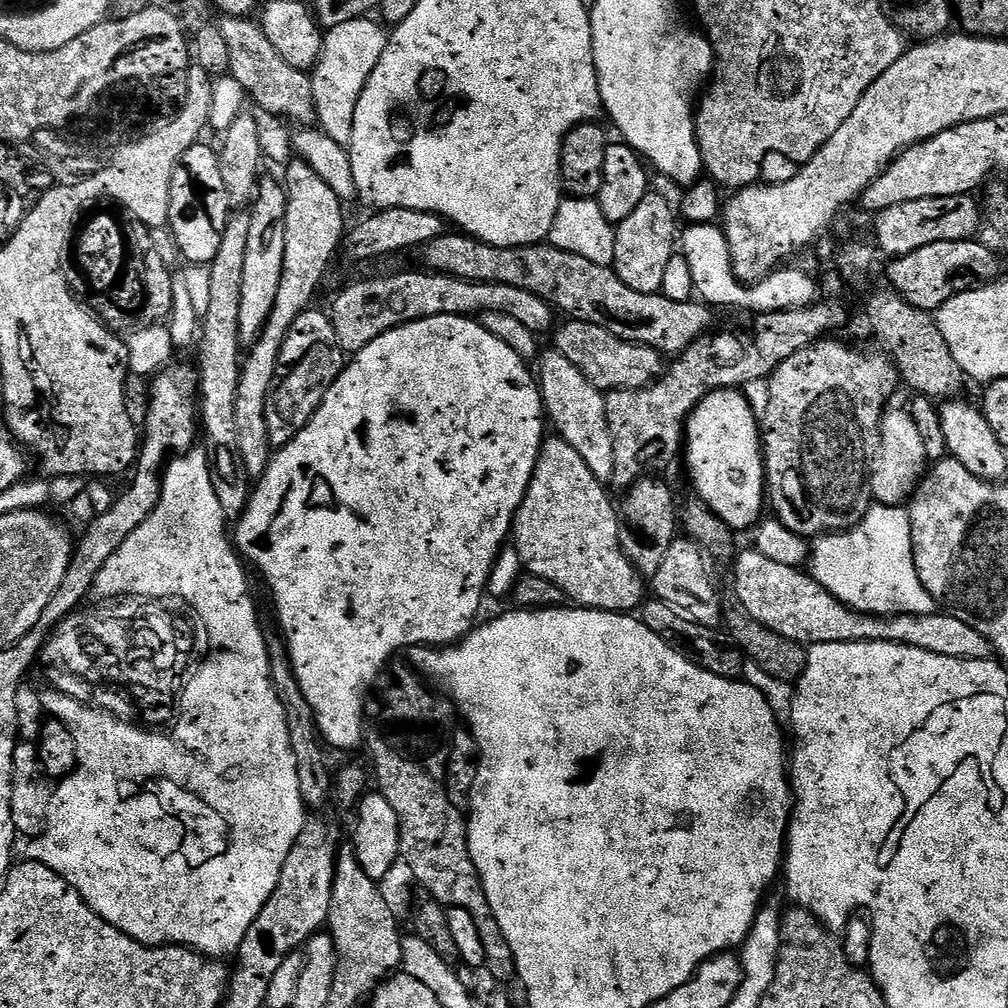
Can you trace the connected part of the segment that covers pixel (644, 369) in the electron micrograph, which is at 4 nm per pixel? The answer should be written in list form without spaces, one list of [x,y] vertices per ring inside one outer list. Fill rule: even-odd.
[[[569,319],[564,323],[568,324],[561,323],[554,332],[555,351],[570,358],[570,362],[574,362],[574,366],[586,374],[590,383],[605,393],[617,392],[623,388],[649,388],[666,371],[665,357],[653,348],[626,342],[610,334],[610,330],[602,330],[602,326],[594,326],[590,322]]]

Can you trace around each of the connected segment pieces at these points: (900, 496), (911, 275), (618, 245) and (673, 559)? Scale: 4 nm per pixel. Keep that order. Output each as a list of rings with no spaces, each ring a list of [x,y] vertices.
[[[890,408],[885,411],[878,433],[879,444],[880,456],[877,462],[875,459],[869,473],[869,493],[873,501],[881,507],[901,507],[915,495],[917,486],[927,475],[930,466],[926,444],[907,409]]]
[[[973,238],[954,242],[930,242],[930,246],[922,246],[922,250],[914,250],[893,259],[888,268],[891,291],[910,302],[910,306],[935,314],[942,305],[950,302],[950,298],[999,281],[1000,260],[996,257],[995,250],[978,241],[979,239]]]
[[[649,190],[641,205],[629,218],[617,225],[615,236],[615,269],[622,282],[639,293],[660,292],[668,262],[676,254],[678,242],[678,214],[667,198]]]
[[[678,538],[670,546],[662,566],[650,578],[650,588],[655,599],[674,606],[676,611],[707,628],[719,629],[720,596],[716,593],[717,581],[704,569],[705,553],[693,539]]]

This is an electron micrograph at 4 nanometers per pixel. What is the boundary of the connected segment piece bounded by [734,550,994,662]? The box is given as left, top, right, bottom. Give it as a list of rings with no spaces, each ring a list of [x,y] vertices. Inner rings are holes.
[[[747,550],[735,557],[734,581],[736,580],[736,600],[741,604],[743,615],[754,618],[762,626],[774,630],[787,640],[793,640],[805,646],[825,644],[826,642],[858,642],[859,640],[881,640],[887,644],[905,644],[918,650],[926,650],[930,654],[942,654],[942,658],[958,658],[970,662],[982,662],[993,659],[992,643],[974,626],[966,626],[962,618],[954,618],[951,614],[933,614],[931,616],[867,616],[864,612],[856,612],[848,608],[841,600],[834,598],[826,586],[819,584],[804,568],[782,566],[779,562],[765,558],[755,550]]]

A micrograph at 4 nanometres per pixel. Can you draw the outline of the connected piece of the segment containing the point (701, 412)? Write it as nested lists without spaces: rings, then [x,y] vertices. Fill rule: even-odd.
[[[740,390],[711,392],[692,411],[686,425],[686,456],[688,452],[695,495],[737,533],[755,529],[766,512],[762,424],[757,409],[744,394]]]

